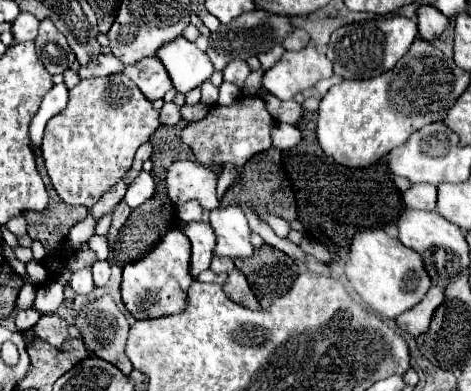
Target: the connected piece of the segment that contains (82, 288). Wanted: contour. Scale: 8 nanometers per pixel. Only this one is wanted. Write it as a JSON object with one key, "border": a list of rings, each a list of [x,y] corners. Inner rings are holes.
{"border":[[[81,268],[77,272],[73,272],[69,286],[77,292],[77,294],[89,294],[95,284],[93,284],[93,276],[91,276],[91,268]]]}

